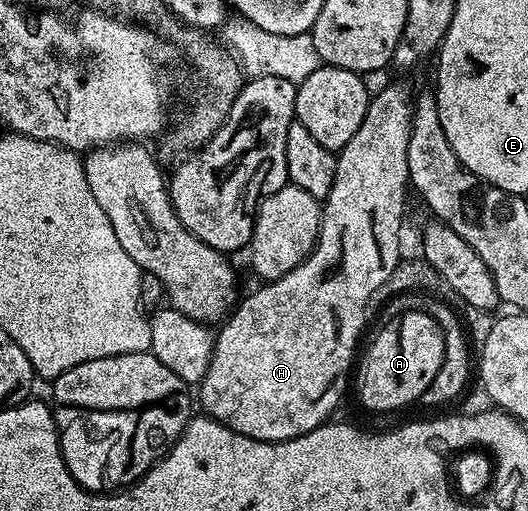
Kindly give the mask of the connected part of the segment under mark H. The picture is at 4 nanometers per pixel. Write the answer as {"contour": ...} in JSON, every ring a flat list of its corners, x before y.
{"contour":[[389,85,382,89,382,93,371,96,366,109,366,117,362,125,358,125,358,133,346,141,346,145,336,155,336,168,334,169,334,181,328,196,322,201,322,214,320,217,320,232,316,238,316,245,309,255,290,273,286,273,281,279,273,279,265,282,264,287,252,291,248,296,239,300,238,306,223,320,222,326,215,332,212,345,212,360,204,374,204,380,198,384,200,391,200,403,204,406,203,414,210,419,217,419,222,425,234,429,251,439,266,441,267,443,281,443,287,439,293,439,299,435,310,433,315,427,329,422,332,410,340,403,344,390,348,387,348,370,352,367,352,354,356,351,356,342,360,339,360,330,366,324,364,310,371,299,371,295,390,273,394,272,396,263,402,258,400,252,400,222,404,219,404,187,409,186,408,162,406,161,406,149,410,145,410,133,412,132,412,102,413,92,408,92,404,87]]}

